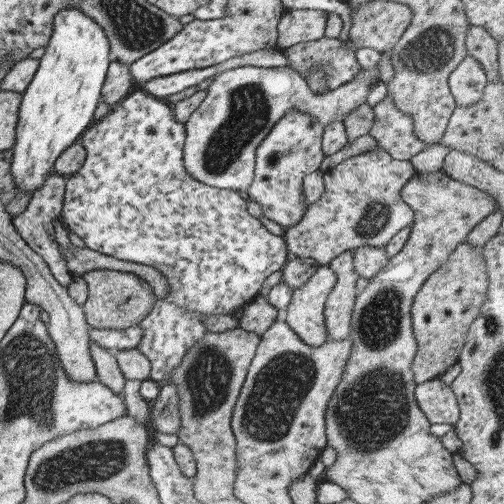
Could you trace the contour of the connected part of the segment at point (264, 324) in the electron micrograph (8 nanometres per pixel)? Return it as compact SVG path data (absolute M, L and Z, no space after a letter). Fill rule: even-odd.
M258 294L245 306L239 326L261 336L277 321L276 316L278 309L265 296Z

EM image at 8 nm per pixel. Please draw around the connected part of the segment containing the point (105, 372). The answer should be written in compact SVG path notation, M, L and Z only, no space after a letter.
M91 340L90 350L98 380L110 388L112 392L115 392L116 395L122 396L126 380L118 366L114 352L98 346L93 340Z

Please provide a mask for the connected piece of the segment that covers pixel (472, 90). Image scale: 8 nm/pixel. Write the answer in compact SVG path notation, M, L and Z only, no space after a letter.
M467 56L448 77L448 86L458 107L467 107L482 98L486 73L478 60Z

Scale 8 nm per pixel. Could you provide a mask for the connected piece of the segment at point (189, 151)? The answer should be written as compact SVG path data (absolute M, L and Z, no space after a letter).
M358 48L354 54L362 70L350 82L328 92L326 98L315 95L305 78L289 67L244 66L215 75L204 100L185 122L186 172L206 186L238 191L247 198L255 175L256 149L289 110L309 114L326 127L335 120L345 120L357 106L366 103L370 89L381 80L378 63L382 55L373 48Z

